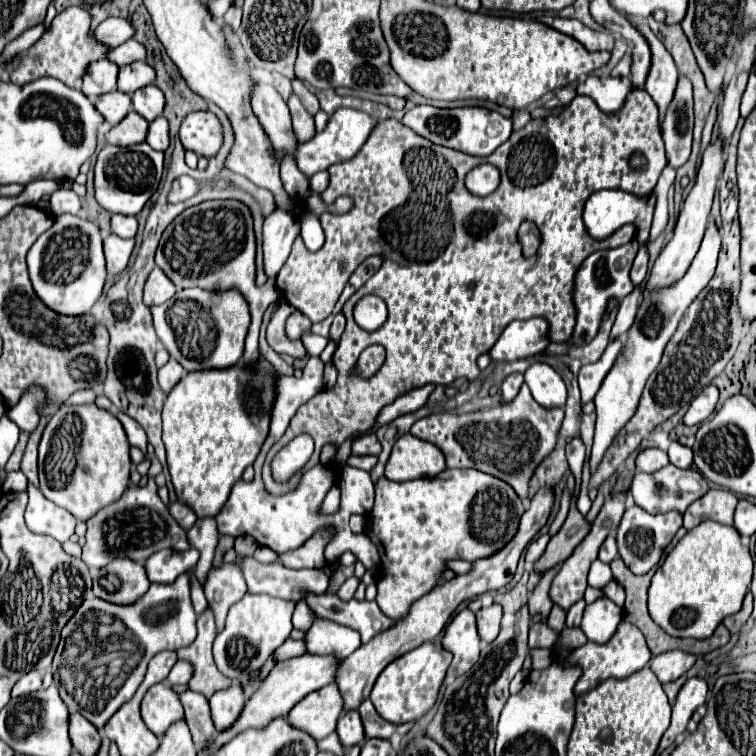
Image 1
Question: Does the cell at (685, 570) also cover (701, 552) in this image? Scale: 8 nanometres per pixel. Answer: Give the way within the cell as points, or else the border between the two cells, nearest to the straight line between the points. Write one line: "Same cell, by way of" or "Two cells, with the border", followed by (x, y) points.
Same cell, by way of (690, 557)

